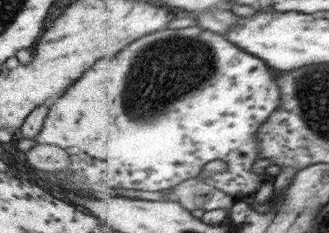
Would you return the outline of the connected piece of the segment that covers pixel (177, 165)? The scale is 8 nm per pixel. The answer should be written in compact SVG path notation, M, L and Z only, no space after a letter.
M200 25L187 27L183 29L164 29L162 31L153 32L148 38L140 38L136 40L136 44L132 44L132 48L126 48L124 52L120 52L120 56L116 56L116 60L112 58L104 58L98 60L92 68L88 68L88 72L84 72L76 82L73 82L62 94L54 99L52 106L49 108L48 114L43 122L43 127L35 136L36 142L40 144L53 144L59 146L70 155L70 164L68 169L72 170L72 184L76 184L76 188L80 188L80 192L88 192L88 196L120 196L120 197L136 197L144 196L144 192L160 192L168 190L168 188L176 188L178 184L190 180L197 179L202 176L206 164L214 162L214 160L222 160L229 166L228 170L222 173L216 173L216 176L210 175L204 179L208 184L218 187L224 192L231 195L242 196L246 199L248 196L258 192L267 175L256 174L254 172L254 164L262 159L262 134L258 134L262 130L264 122L268 122L268 118L280 110L282 106L282 90L276 82L276 76L272 76L271 65L267 60L246 52L237 44L234 44L227 35L206 30Z

